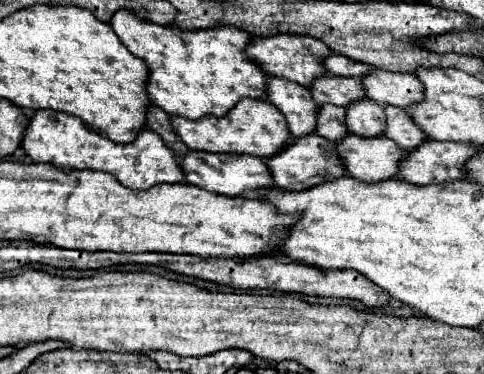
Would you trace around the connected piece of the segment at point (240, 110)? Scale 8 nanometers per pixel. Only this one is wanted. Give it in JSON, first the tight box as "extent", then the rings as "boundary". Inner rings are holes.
{"extent":[172,99,292,159],"boundary":[[[242,99],[228,115],[224,117],[202,117],[196,121],[184,117],[172,117],[176,135],[186,143],[190,151],[208,151],[208,153],[248,153],[260,159],[268,159],[280,153],[286,145],[292,143],[284,115],[270,103],[258,99]]]}

